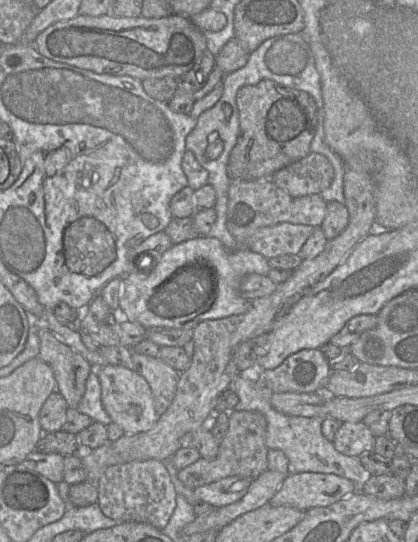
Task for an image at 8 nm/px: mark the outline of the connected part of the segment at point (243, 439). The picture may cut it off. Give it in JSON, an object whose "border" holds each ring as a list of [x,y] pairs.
{"border":[[[230,411],[229,426],[224,439],[219,443],[216,457],[200,457],[195,463],[179,470],[179,480],[188,488],[216,482],[229,476],[259,477],[268,468],[268,448],[266,446],[267,419],[257,411]]]}

